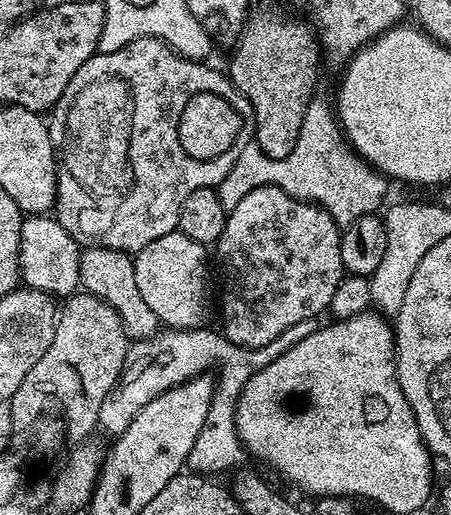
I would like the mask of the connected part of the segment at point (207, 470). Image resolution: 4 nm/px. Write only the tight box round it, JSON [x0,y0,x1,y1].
[98,322,316,477]

